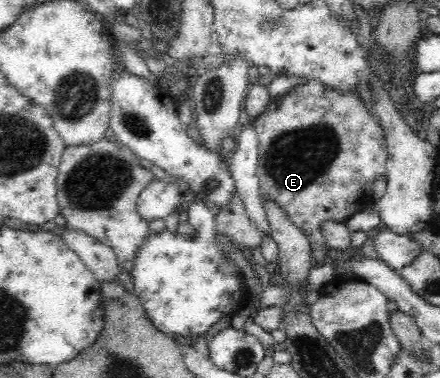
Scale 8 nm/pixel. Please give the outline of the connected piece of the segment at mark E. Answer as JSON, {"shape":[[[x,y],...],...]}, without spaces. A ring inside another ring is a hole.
{"shape":[[[308,81],[307,84],[297,84],[292,93],[285,96],[273,97],[272,101],[267,105],[265,112],[261,113],[253,123],[256,135],[258,136],[260,153],[259,164],[256,170],[260,185],[260,194],[261,196],[265,194],[265,196],[273,198],[275,202],[279,202],[279,206],[287,212],[287,216],[289,216],[289,218],[293,220],[293,223],[305,233],[305,236],[310,242],[312,261],[315,261],[317,257],[319,259],[327,259],[327,256],[325,255],[330,255],[332,253],[329,247],[325,248],[325,242],[323,242],[323,238],[321,238],[321,234],[319,234],[319,224],[324,219],[333,219],[344,222],[353,214],[367,209],[374,199],[372,197],[373,192],[371,191],[373,181],[386,173],[388,151],[386,148],[385,133],[383,132],[382,127],[380,127],[380,124],[377,124],[376,118],[376,115],[369,114],[369,110],[361,104],[361,99],[357,98],[357,96],[353,96],[353,94],[337,94],[337,92],[333,92],[332,89],[325,89],[316,81]]]}

